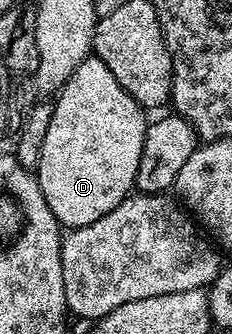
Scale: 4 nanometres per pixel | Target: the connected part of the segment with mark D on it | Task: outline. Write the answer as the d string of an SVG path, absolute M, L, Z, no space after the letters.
M89 57L86 61L82 61L82 65L78 65L78 69L72 74L70 81L66 81L66 85L60 88L52 103L50 129L46 129L46 141L42 141L40 165L35 168L34 174L40 181L42 197L46 197L46 205L50 205L50 213L54 213L54 217L60 222L61 228L71 229L82 225L90 225L94 221L98 221L98 217L106 217L106 213L110 213L110 209L114 209L120 202L128 198L130 192L136 186L138 161L142 157L142 149L144 148L146 118L144 119L143 114L145 115L145 112L140 104L132 100L130 93L126 93L126 89L122 89L122 85L118 85L114 73L110 73L110 69L106 69L106 65L101 59L95 57Z

